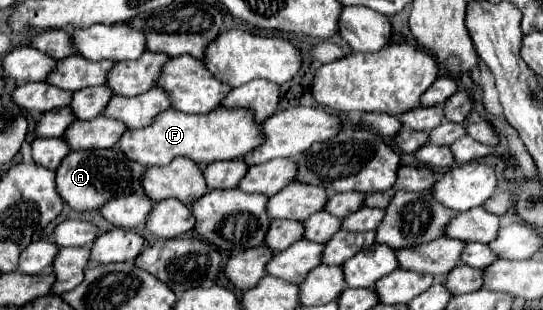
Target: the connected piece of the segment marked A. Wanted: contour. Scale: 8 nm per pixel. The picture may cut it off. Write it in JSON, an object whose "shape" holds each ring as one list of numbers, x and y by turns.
{"shape":[[119,148,91,152,79,150,71,152,57,168,57,192,73,210,101,210,103,204,107,204,111,198,143,192,141,178,145,170,145,166,131,162,131,158,127,158]]}

